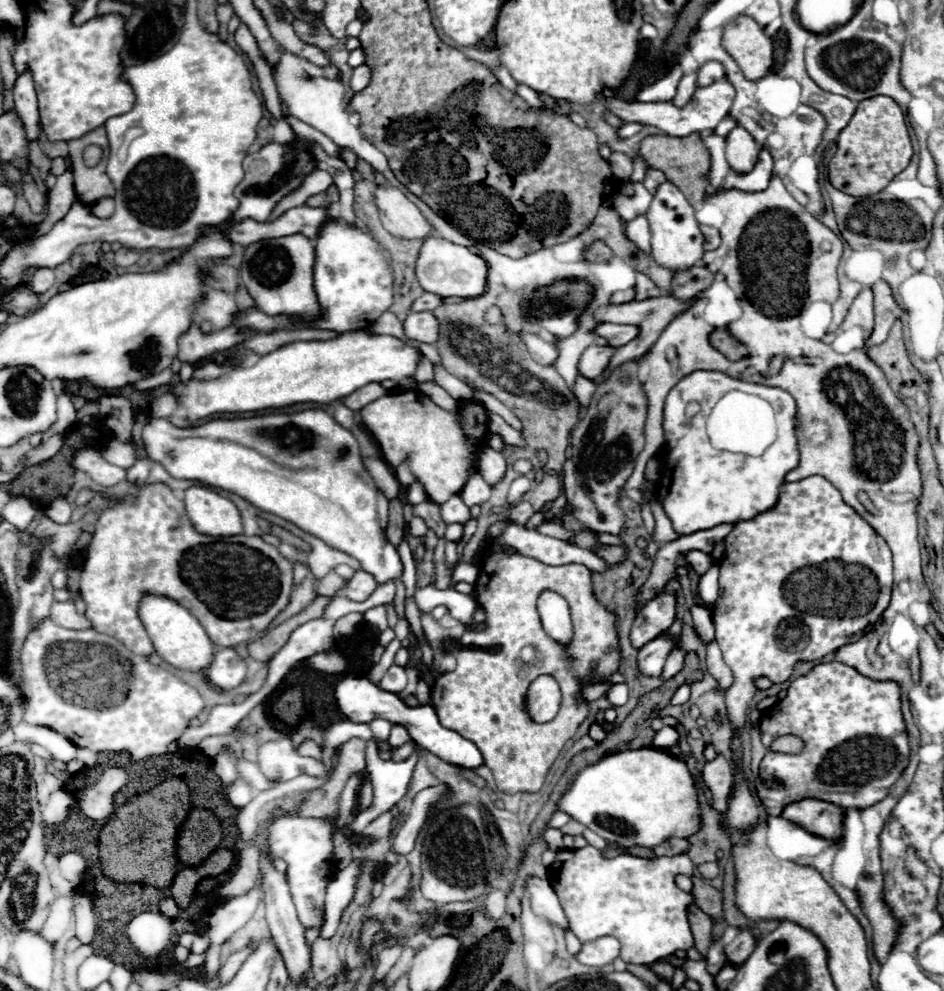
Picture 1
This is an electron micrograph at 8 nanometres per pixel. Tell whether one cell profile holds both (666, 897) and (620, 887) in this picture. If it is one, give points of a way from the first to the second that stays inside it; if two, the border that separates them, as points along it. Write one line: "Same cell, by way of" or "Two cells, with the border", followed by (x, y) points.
Same cell, by way of (643, 893)

